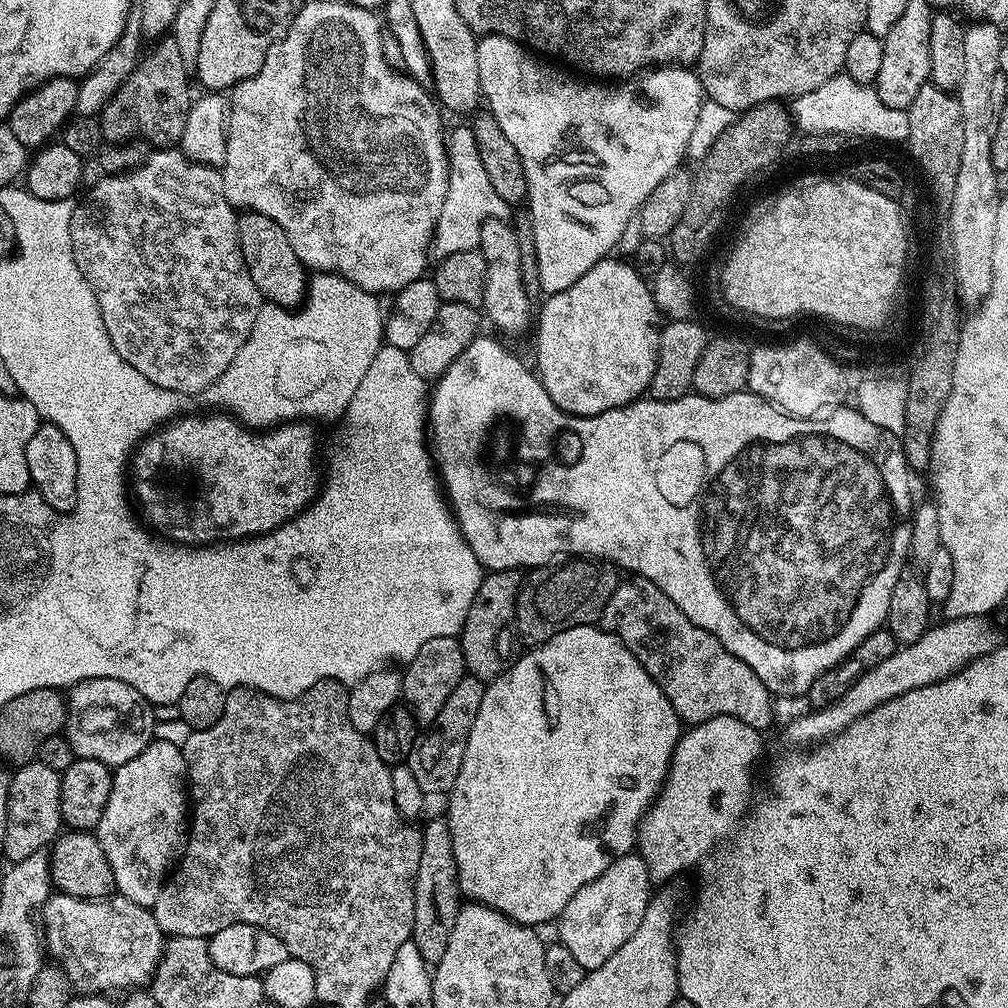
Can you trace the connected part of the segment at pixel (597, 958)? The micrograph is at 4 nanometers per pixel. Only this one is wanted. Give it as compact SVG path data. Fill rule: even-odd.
M639 854L619 856L594 882L582 886L578 894L570 898L566 910L558 917L559 943L574 953L575 960L585 970L602 966L638 930L653 891L654 877L649 874L644 857Z

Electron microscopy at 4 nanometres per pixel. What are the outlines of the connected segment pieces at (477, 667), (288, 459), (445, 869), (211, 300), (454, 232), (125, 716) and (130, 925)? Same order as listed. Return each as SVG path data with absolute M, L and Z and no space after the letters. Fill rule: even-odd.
M511 568L501 572L488 572L478 586L478 594L470 606L470 614L466 614L466 622L458 639L462 646L465 669L480 680L490 681L506 667L508 647L512 640L514 644L516 599L520 596L520 587L525 579L523 571Z
M208 410L205 416L188 416L181 414L175 420L148 433L130 457L130 488L134 493L135 503L140 503L139 511L144 511L143 519L149 529L155 530L165 541L181 546L211 546L221 542L247 540L254 536L264 536L275 528L281 528L287 520L294 520L299 512L304 511L316 499L322 487L322 472L316 469L316 432L311 423L293 422L281 424L267 430L253 430L244 427L235 416L220 410Z
M440 818L423 825L420 841L422 858L418 862L416 875L414 926L410 943L416 947L418 954L422 954L425 964L434 966L442 958L442 954L446 954L446 946L450 943L450 930L454 930L454 922L462 907L462 893L454 858L454 842L450 838L447 819Z
M179 147L162 148L153 151L139 168L131 172L119 172L117 176L107 176L87 189L88 193L76 205L70 222L70 242L73 258L78 262L78 270L90 282L90 290L94 290L94 298L98 298L98 306L102 310L102 322L106 322L106 330L110 334L110 342L114 342L114 350L138 370L138 374L146 374L154 386L162 386L166 390L185 394L203 394L217 378L224 373L226 366L234 362L234 354L242 350L242 346L250 338L250 330L254 330L254 322L258 318L258 310L262 297L258 286L254 286L254 278L250 278L250 270L244 261L244 255L238 242L238 226L236 225L237 209L224 197L224 177L221 169L199 164L184 155Z
M471 127L456 128L447 133L448 150L448 189L446 202L442 202L442 214L438 214L438 226L432 236L432 248L437 257L443 258L459 252L470 252L479 249L480 232L490 220L508 220L510 206L502 198L498 198L494 186L490 186L490 177L486 174L486 166L482 166L482 154L478 154L478 142L474 138Z
M94 678L73 684L66 696L69 711L80 712L66 724L66 735L70 746L81 760L94 758L98 762L116 769L120 764L138 758L142 750L154 739L152 731L156 728L153 705L148 703L134 686L118 682L114 678Z
M53 894L48 897L42 909L42 935L46 941L46 952L49 957L52 956L57 965L63 967L64 975L68 977L72 983L73 989L80 994L120 994L125 990L140 990L151 981L152 976L156 972L156 968L160 965L160 955L164 952L166 937L164 931L158 926L158 922L152 917L149 909L138 906L134 902L130 902L126 897L113 894L104 897L103 900L79 900L73 896L63 894Z

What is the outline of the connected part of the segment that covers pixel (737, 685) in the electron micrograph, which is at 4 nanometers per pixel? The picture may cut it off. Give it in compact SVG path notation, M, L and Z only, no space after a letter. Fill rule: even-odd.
M639 578L617 583L606 610L602 624L607 631L627 646L630 654L658 682L662 694L674 706L685 725L695 726L710 718L733 716L746 722L751 728L765 730L772 724L774 697L767 686L730 650L718 642L706 630L694 626L654 582Z

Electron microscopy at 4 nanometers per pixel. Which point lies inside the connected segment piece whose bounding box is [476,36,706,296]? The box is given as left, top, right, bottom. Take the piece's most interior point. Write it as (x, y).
(592, 153)

